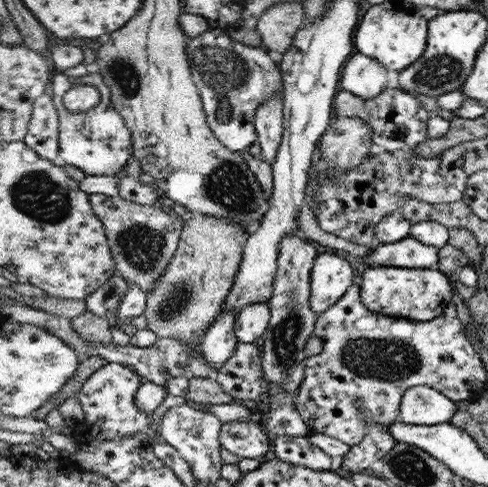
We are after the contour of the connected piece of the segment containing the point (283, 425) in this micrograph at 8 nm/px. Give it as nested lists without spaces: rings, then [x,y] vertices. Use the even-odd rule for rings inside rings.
[[[288,232],[280,242],[273,292],[267,301],[272,319],[259,341],[262,347],[262,370],[264,378],[268,380],[266,384],[270,386],[270,403],[265,409],[269,417],[266,421],[266,431],[274,433],[275,436],[302,437],[311,433],[298,413],[295,401],[300,382],[307,375],[304,367],[304,348],[307,339],[314,335],[315,323],[319,316],[310,308],[310,273],[318,255],[315,245],[310,244],[304,235],[298,236],[296,232]]]

